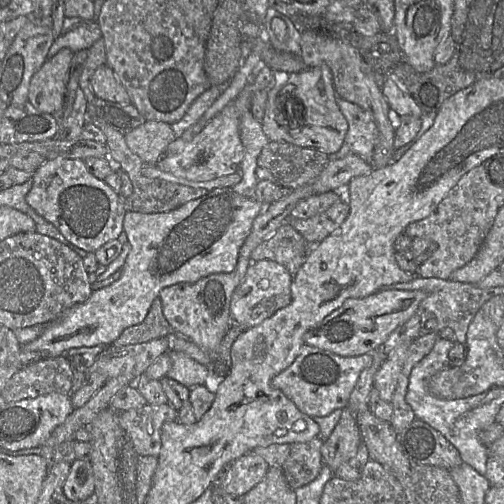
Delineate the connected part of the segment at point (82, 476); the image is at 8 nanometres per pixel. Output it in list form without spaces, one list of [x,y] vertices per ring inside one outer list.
[[[73,461],[63,486],[63,493],[67,499],[74,502],[84,501],[95,493],[94,473],[90,461]]]

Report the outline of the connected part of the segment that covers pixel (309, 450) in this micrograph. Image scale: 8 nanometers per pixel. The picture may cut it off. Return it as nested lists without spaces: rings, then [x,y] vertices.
[[[321,437],[305,443],[289,443],[290,453],[282,465],[285,478],[294,490],[307,485],[320,473],[323,466]]]

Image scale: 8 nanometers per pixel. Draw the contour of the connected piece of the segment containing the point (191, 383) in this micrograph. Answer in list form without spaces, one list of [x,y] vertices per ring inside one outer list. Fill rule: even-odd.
[[[168,350],[172,366],[167,377],[179,382],[189,389],[211,384],[210,368],[186,356],[184,353]]]

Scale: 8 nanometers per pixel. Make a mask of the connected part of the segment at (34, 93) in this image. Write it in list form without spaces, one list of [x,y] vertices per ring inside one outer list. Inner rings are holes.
[[[63,48],[35,73],[29,87],[28,101],[36,109],[53,114],[62,107],[73,54],[70,49]]]

